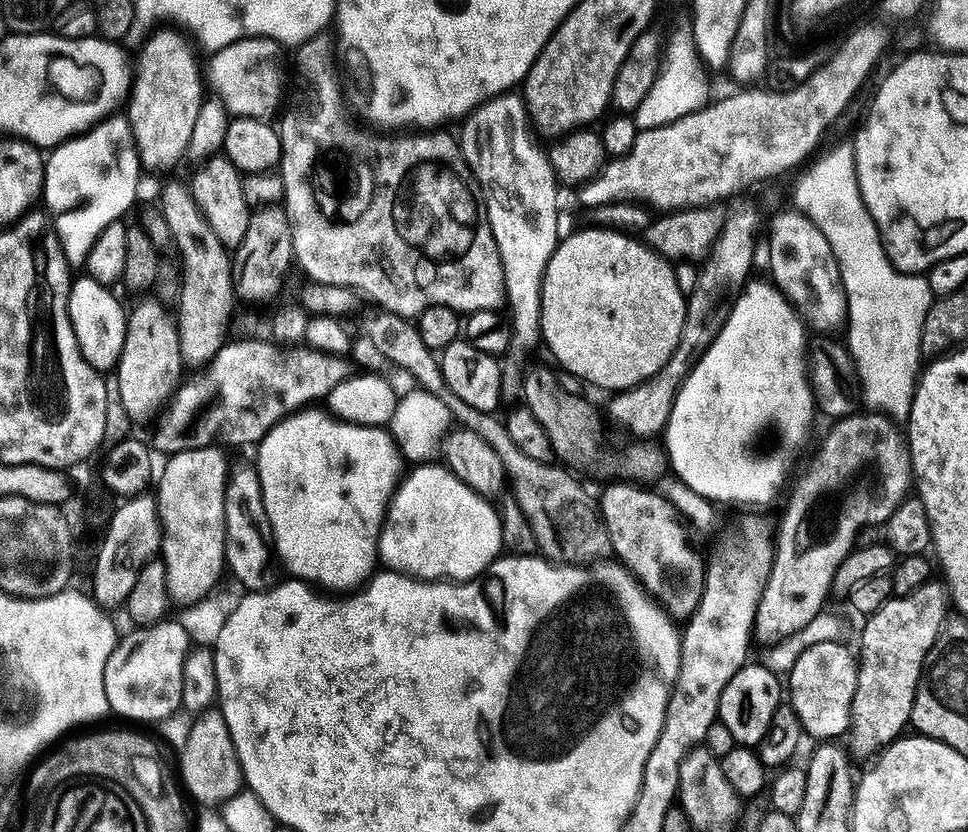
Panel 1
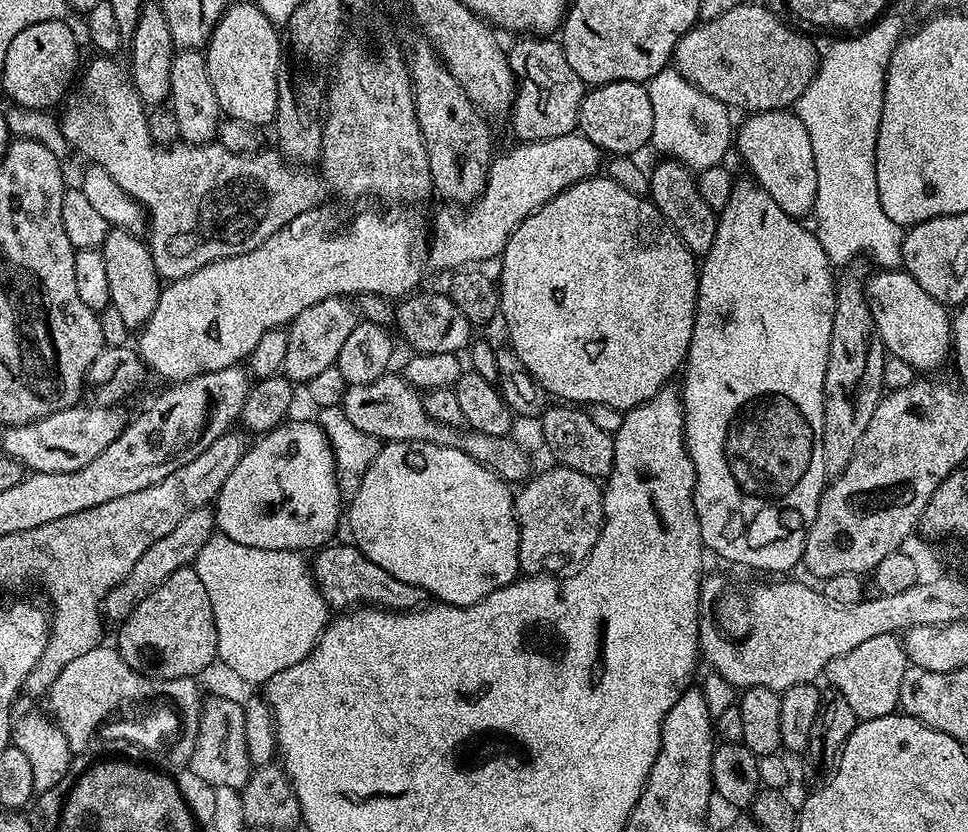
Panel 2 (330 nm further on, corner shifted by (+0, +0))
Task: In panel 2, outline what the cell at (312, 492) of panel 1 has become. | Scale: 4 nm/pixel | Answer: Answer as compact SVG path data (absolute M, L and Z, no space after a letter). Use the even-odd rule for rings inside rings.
M289 419L287 422L277 426L272 432L261 435L259 437L260 444L256 444L245 451L244 457L238 462L238 466L234 466L234 471L230 473L230 478L226 478L226 482L222 482L222 490L216 496L214 501L214 511L216 513L216 526L219 535L230 538L234 542L238 542L242 546L250 546L251 548L261 548L262 550L290 550L291 552L304 552L311 550L319 550L333 539L332 536L336 532L336 527L342 524L342 504L340 508L340 500L342 501L342 493L338 486L338 478L336 477L336 463L334 462L334 454L330 442L326 438L326 434L320 429L319 423L308 420Z

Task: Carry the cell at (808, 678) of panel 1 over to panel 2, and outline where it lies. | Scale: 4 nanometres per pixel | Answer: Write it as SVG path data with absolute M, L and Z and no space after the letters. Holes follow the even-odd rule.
M887 632L878 634L878 638L869 638L862 642L862 646L854 646L850 654L842 654L828 663L826 677L832 683L831 687L839 692L846 702L850 702L850 710L854 710L857 721L873 720L883 716L891 716L897 711L900 703L900 691L902 690L902 678L909 668L908 655L904 653L904 646L899 635Z

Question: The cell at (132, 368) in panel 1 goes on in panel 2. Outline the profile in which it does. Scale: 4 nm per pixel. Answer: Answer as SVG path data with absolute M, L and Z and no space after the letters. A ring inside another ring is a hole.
M125 228L109 230L102 251L106 262L106 279L110 282L111 305L122 314L129 330L139 329L150 318L150 314L154 314L162 287L152 252L137 233L128 232Z

